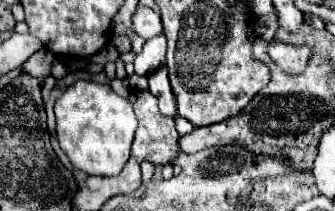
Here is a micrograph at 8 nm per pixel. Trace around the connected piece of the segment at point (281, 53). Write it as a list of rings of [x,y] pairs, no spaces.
[[[272,43],[268,47],[270,57],[288,73],[302,73],[308,61],[308,47],[292,47],[292,45],[282,45],[282,43]]]

